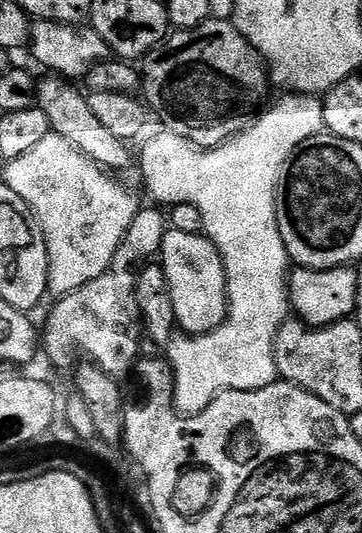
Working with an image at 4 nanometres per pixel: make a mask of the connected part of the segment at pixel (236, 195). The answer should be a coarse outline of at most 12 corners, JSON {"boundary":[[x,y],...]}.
{"boundary":[[286,94],[215,148],[142,148],[158,206],[196,206],[226,321],[168,348],[174,406],[279,379],[292,261],[276,182],[326,127]]}

